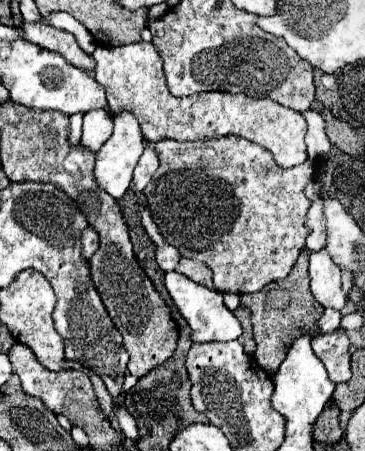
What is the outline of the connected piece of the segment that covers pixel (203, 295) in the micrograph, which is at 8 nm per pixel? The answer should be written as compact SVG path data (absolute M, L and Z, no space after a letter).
M167 272L165 274L165 288L167 288L169 296L173 298L175 306L179 308L181 316L191 326L191 342L217 342L217 340L235 340L235 338L239 338L241 324L233 316L233 312L227 310L221 292L209 290L207 286L201 286L201 284L185 278L179 272Z

